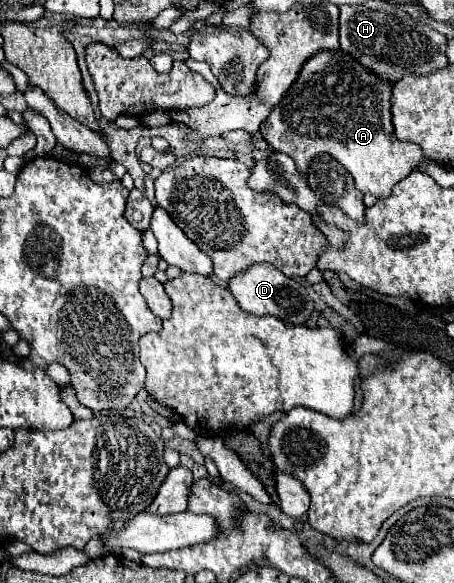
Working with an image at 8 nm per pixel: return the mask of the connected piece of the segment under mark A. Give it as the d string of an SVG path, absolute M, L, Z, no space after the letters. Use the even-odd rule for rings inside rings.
M340 49L320 51L304 63L294 87L262 123L262 135L272 149L290 155L304 175L310 159L326 151L356 177L356 187L362 193L388 197L400 179L422 163L432 163L418 145L398 143L394 137L390 119L392 87L392 83L370 75Z

